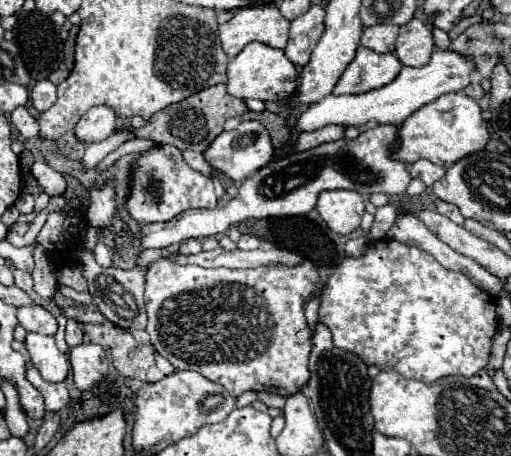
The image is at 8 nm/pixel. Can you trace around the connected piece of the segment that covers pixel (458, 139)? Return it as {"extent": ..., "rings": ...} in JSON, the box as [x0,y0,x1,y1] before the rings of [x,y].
{"extent":[392,91,490,169],"rings":[[[462,91],[446,93],[446,95],[438,97],[436,101],[418,109],[416,113],[412,113],[400,125],[398,139],[396,139],[398,149],[392,153],[392,157],[398,161],[404,161],[404,163],[428,159],[428,161],[448,169],[462,157],[482,151],[488,143],[488,137],[490,137],[490,133],[488,133],[488,127],[482,117],[482,109],[480,109],[478,101],[470,99]]]}

